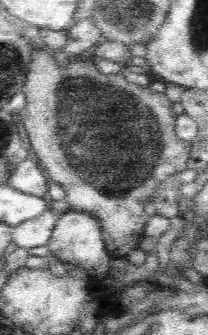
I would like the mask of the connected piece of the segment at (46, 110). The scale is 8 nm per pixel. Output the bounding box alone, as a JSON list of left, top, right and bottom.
[18,48,191,258]

